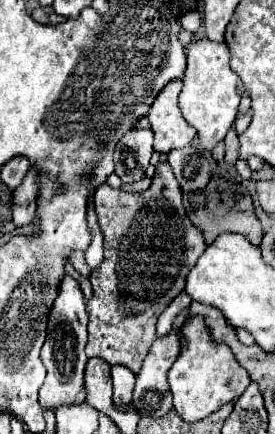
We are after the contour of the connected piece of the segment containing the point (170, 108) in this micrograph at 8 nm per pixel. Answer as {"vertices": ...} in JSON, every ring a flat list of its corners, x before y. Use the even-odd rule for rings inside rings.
{"vertices":[[171,80,169,84,165,84,147,112,151,130,155,134,153,148,157,152,171,152,175,148,189,146,197,134,191,124,185,124,185,118,181,116,181,110,177,106,181,86,181,80]]}

